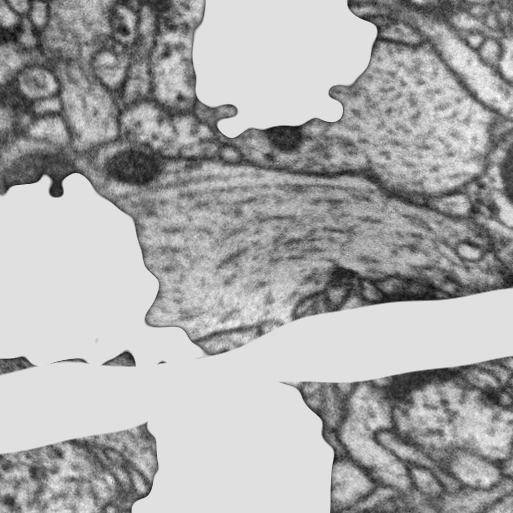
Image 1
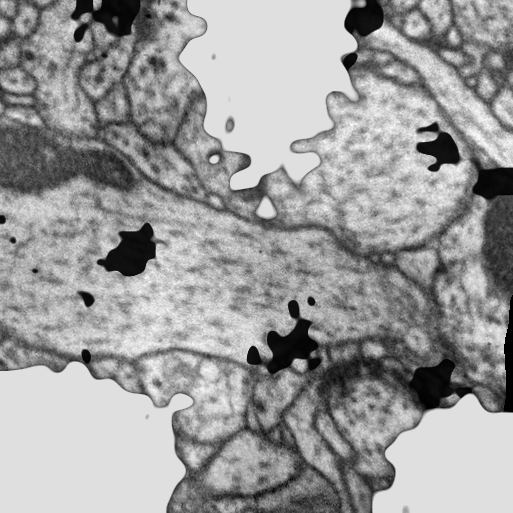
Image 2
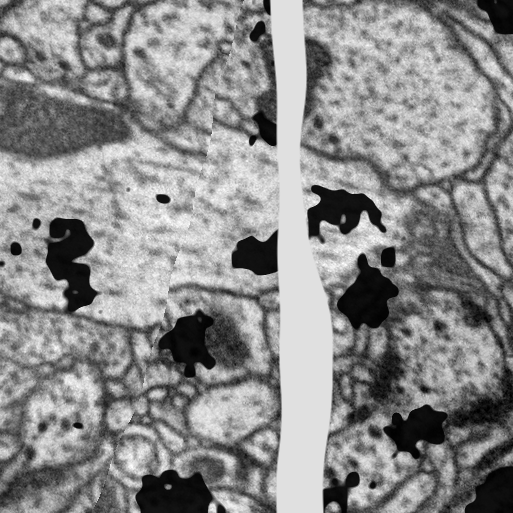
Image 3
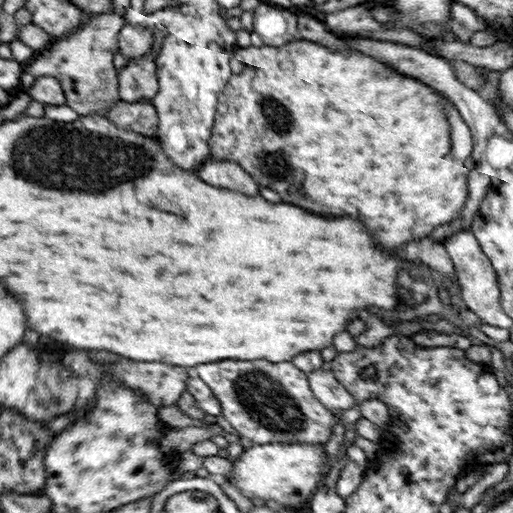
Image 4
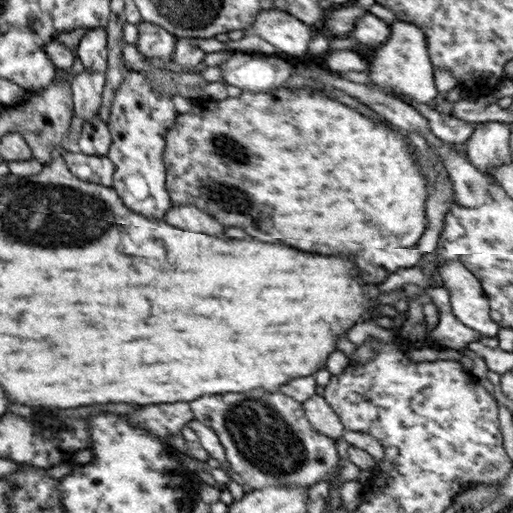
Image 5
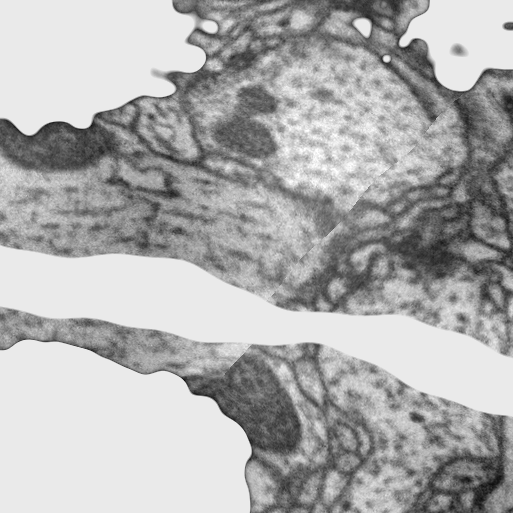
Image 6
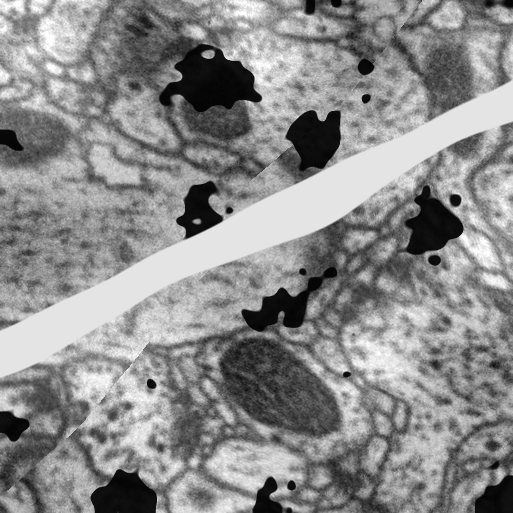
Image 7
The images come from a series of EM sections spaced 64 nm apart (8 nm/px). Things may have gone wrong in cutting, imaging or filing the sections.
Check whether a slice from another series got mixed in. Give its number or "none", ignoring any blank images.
none

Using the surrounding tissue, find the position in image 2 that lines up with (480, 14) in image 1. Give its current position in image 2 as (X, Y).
(477, 52)

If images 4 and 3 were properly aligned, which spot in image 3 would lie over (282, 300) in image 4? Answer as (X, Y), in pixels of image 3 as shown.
(256, 230)

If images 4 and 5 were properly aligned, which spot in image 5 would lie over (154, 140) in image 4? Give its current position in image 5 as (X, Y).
(113, 187)

